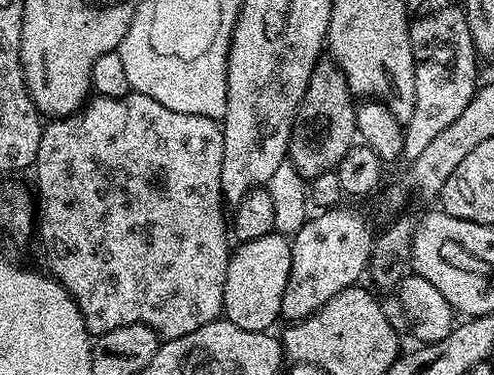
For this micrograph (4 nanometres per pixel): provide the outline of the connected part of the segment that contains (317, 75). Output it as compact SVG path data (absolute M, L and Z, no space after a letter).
M330 58L319 59L312 70L312 78L308 78L308 90L304 90L304 98L294 115L294 126L290 129L288 163L304 181L335 171L340 158L354 147L358 136L355 107L355 97L337 64Z

